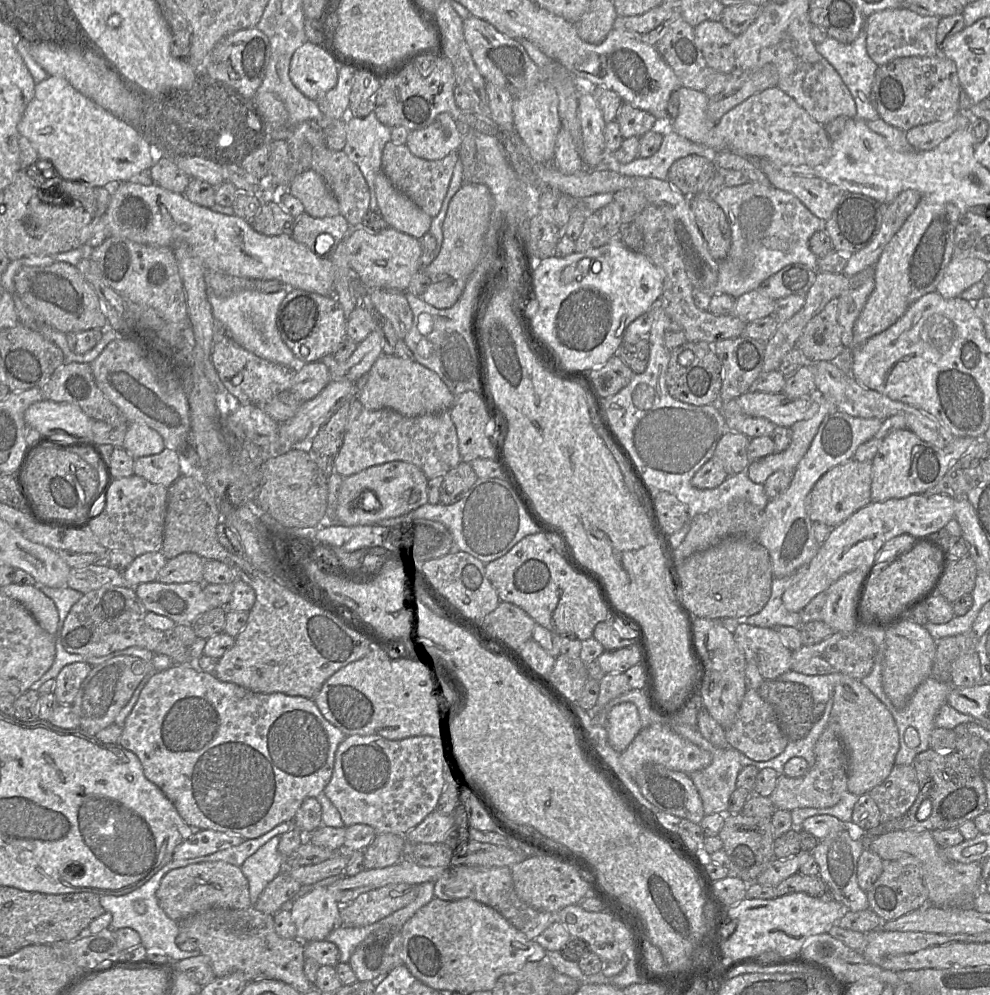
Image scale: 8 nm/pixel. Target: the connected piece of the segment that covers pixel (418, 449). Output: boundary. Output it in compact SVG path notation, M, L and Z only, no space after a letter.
M358 399L351 400L350 412L342 446L334 461L334 471L342 477L359 473L369 467L392 461L411 463L420 468L428 479L444 476L461 461L458 436L450 411L407 417L391 409L368 410Z

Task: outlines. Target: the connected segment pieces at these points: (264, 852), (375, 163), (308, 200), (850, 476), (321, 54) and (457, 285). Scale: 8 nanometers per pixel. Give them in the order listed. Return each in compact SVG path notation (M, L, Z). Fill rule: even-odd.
M275 836L249 856L240 866L249 884L253 906L264 888L285 869L285 857L278 850L280 836Z
M374 111L364 118L348 117L346 142L343 148L345 154L354 162L363 174L369 188L369 209L380 212L375 194L375 177L381 170L381 156L386 143L391 141L391 128L382 124Z
M312 169L298 174L288 191L304 205L305 212L314 218L340 214L339 204L321 175Z
M850 460L824 474L805 500L807 514L812 522L822 522L833 528L871 502L871 461Z
M307 40L294 52L289 76L303 95L316 102L336 86L338 65L321 46Z
M473 182L463 184L449 203L438 256L428 266L418 270L404 293L411 293L437 309L452 307L482 258L492 212L493 198L486 185Z

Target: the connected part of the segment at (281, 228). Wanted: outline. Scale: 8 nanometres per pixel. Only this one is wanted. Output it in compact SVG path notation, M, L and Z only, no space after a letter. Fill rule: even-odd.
M278 201L264 202L250 221L255 231L266 236L292 236L296 219Z

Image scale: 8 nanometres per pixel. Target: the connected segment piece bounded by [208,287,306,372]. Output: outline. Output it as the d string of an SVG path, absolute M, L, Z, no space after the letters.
M288 287L275 293L246 290L229 297L218 297L210 292L208 299L215 320L224 327L228 337L256 356L297 372L306 363L297 359L285 345L276 325L278 309L290 290Z

